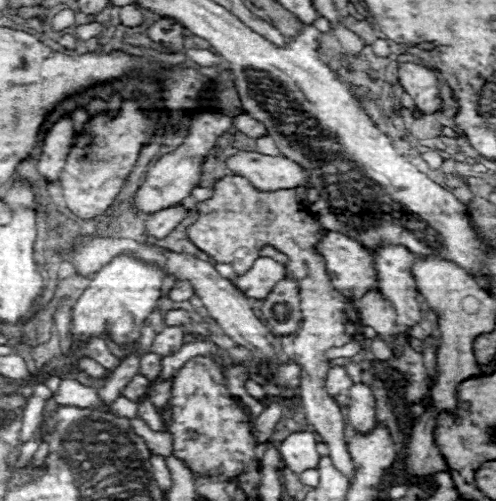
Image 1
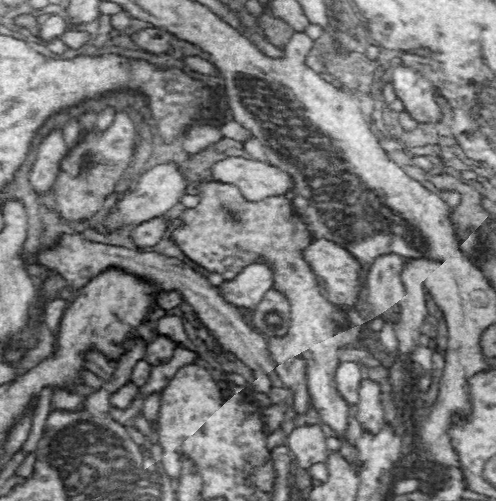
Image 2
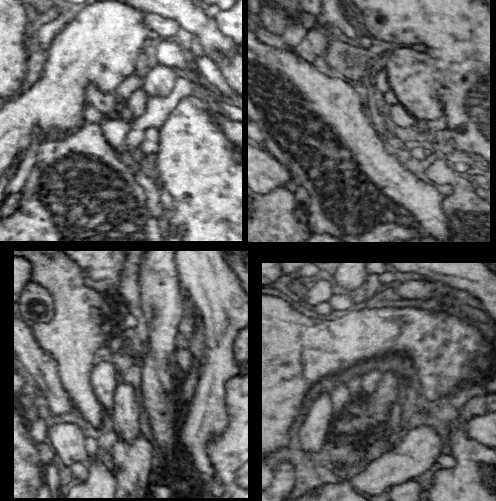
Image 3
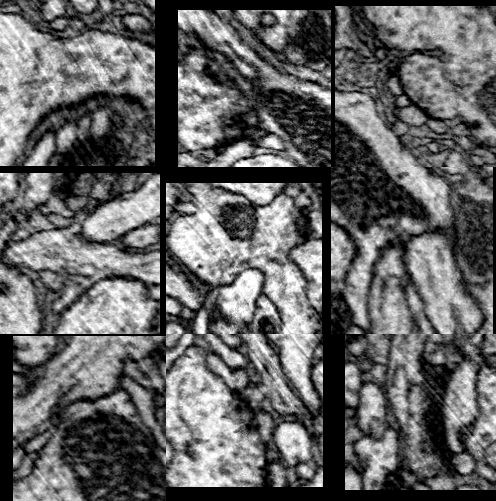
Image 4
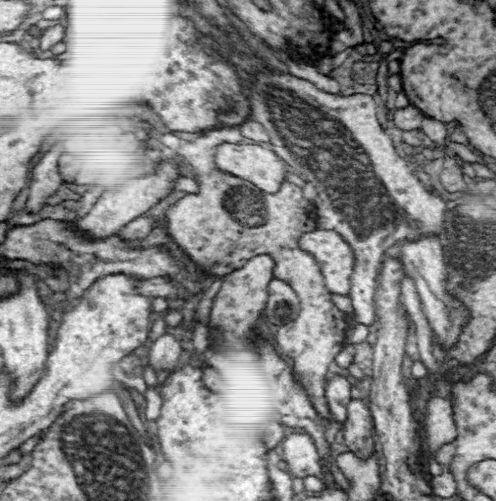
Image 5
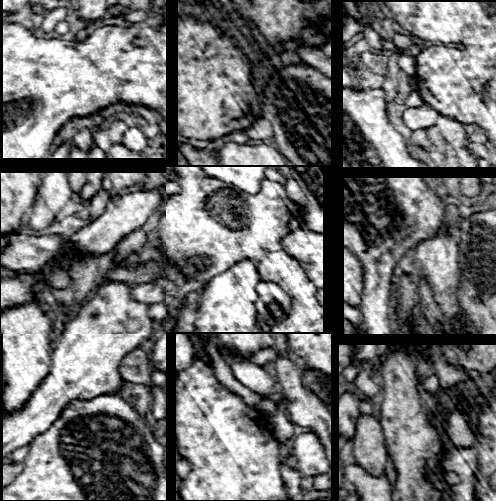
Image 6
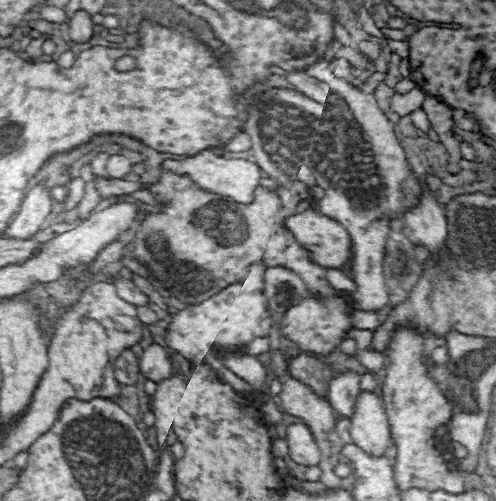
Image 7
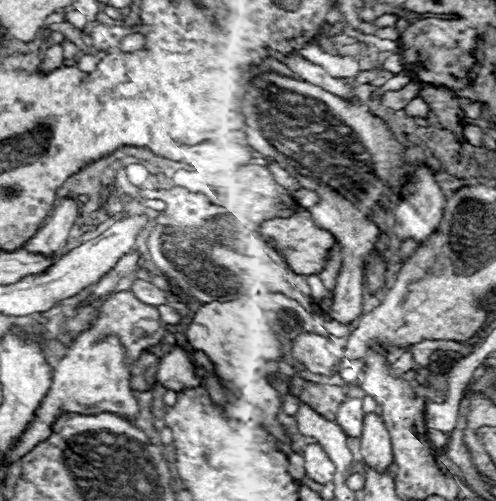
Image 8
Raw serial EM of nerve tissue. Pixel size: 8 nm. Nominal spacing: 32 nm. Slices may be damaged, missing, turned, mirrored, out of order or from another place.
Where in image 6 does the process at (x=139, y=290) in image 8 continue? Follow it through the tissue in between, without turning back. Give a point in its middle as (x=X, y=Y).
(x=149, y=294)

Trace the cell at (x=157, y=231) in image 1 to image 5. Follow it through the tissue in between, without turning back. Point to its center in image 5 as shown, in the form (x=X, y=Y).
(x=141, y=228)

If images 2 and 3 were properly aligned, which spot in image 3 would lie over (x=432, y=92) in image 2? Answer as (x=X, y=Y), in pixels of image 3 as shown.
(x=426, y=87)

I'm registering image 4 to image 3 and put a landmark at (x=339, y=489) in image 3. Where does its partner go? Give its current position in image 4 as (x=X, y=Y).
(x=69, y=234)

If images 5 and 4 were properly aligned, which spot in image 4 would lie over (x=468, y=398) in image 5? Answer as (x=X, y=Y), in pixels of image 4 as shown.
(x=492, y=383)

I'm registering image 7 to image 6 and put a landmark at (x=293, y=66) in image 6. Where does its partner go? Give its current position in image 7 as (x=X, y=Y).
(x=274, y=85)

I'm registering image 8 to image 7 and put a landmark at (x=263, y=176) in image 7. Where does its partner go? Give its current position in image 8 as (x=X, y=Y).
(x=256, y=157)

